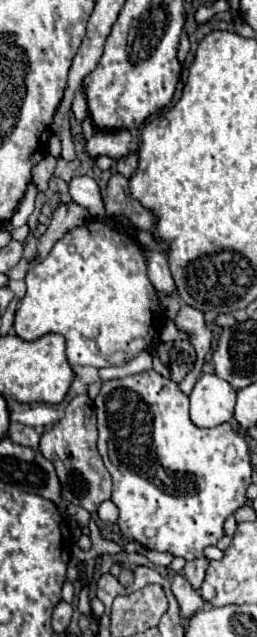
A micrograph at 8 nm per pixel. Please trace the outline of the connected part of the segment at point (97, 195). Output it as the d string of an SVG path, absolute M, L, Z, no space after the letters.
M89 176L73 178L69 182L69 194L71 194L73 202L77 202L83 208L87 208L91 212L91 216L103 218L107 224L113 224L113 220L105 214L101 190L99 190L99 186L97 186L97 182L93 178L89 178Z

